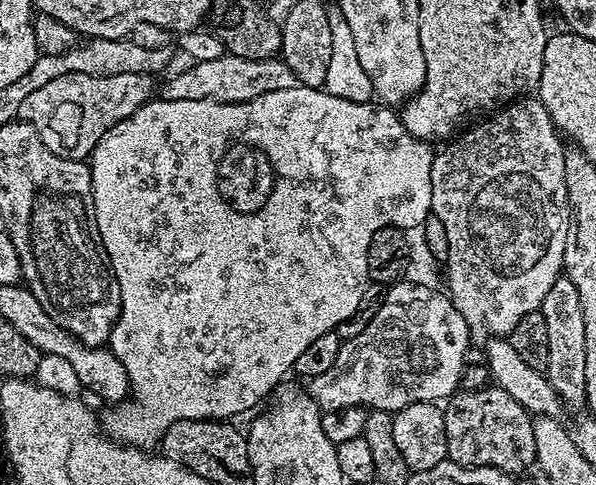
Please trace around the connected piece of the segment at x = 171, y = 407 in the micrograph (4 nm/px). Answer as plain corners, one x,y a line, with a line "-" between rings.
300,85
291,89
279,89
279,93
263,93
251,101
243,101
242,103
220,103
210,99
207,101
167,101
160,97
153,97
135,113
131,113
131,117
119,121
111,129
107,129
107,133
103,133
103,137
95,145
95,149
87,162
91,173
91,185
93,186
97,238
101,240
101,250
105,252
109,267
113,270
113,276
119,285
119,301
121,302
121,312
113,323
107,346
115,357
119,357
123,369
127,369
131,398
123,403
114,403
108,408
109,412
103,415
104,434
108,435
110,439
116,439
118,443
124,443
127,447
153,449
160,444
167,428
180,419
233,421
236,420
236,415
241,415
244,411
251,410
252,407
258,406
257,408
260,408
276,392
277,388
286,382
285,374
290,374
293,371
296,359
317,338
323,337
323,333
336,331
338,325
347,321
347,317
351,317
351,313
355,313
355,309
359,309
359,301
363,301
363,293
370,282
369,270
367,269
367,245
371,245
371,237
375,237
375,233
384,227
404,229
424,223
429,218
433,210
431,205
431,165
435,154
434,148
429,147
432,146
426,140
417,139
401,124
401,116
392,106
378,105
373,101
356,103
355,101
345,100
343,97
333,96
319,87
303,87

